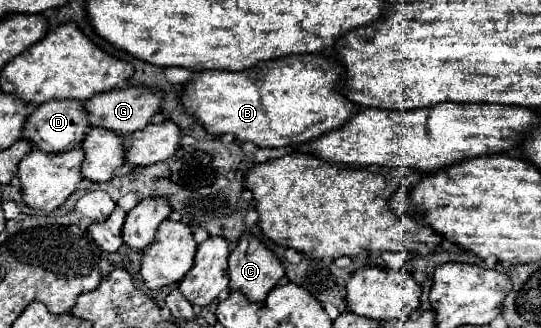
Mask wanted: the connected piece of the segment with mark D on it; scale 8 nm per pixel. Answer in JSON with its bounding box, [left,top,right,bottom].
[23,100,89,152]

